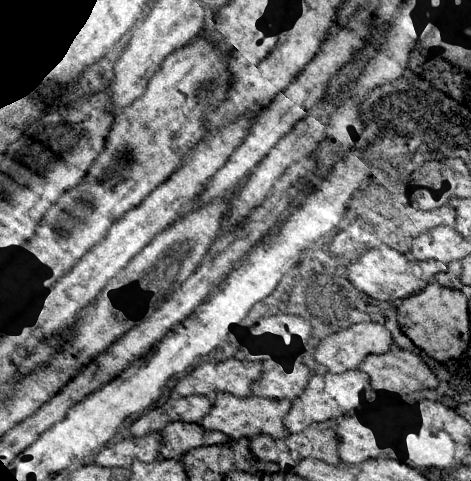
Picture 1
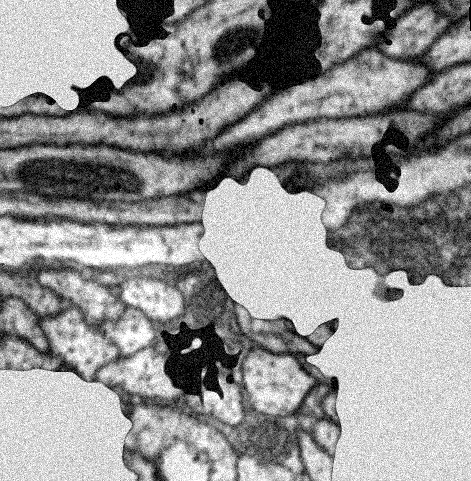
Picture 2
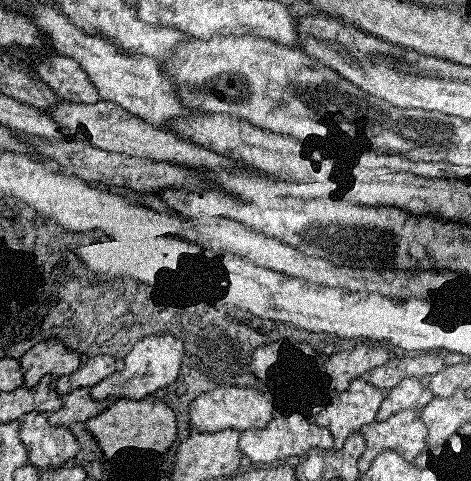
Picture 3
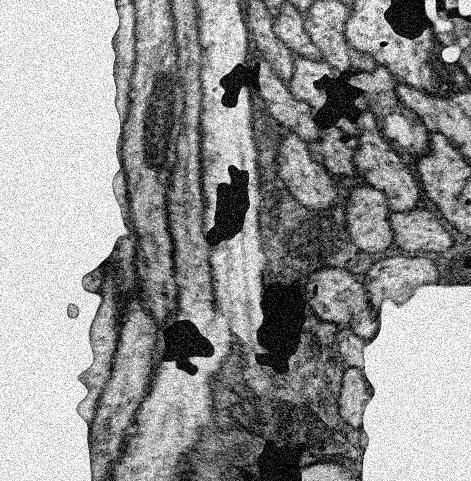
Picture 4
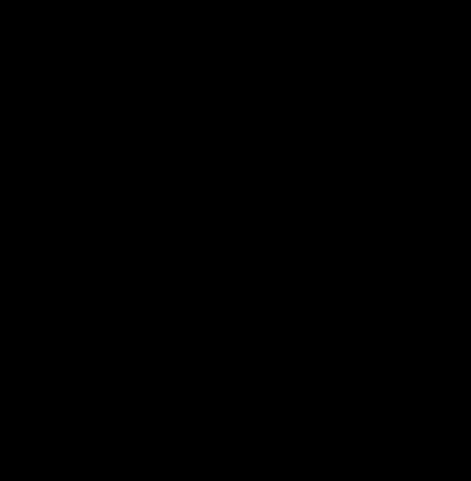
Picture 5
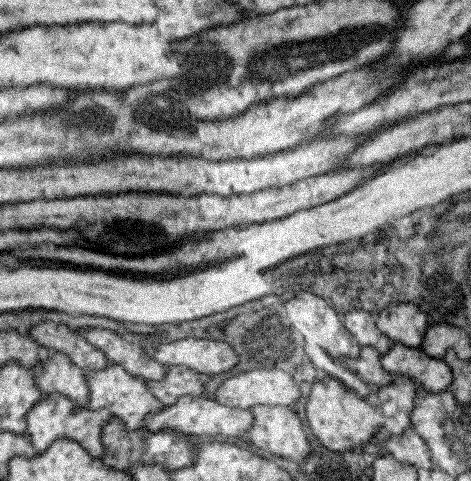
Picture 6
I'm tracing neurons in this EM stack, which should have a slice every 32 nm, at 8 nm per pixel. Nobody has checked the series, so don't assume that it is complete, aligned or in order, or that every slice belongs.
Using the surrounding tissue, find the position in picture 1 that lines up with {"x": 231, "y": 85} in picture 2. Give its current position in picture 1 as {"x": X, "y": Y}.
{"x": 225, "y": 120}

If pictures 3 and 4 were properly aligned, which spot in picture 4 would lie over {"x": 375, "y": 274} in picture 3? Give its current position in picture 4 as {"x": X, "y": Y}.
{"x": 186, "y": 83}

